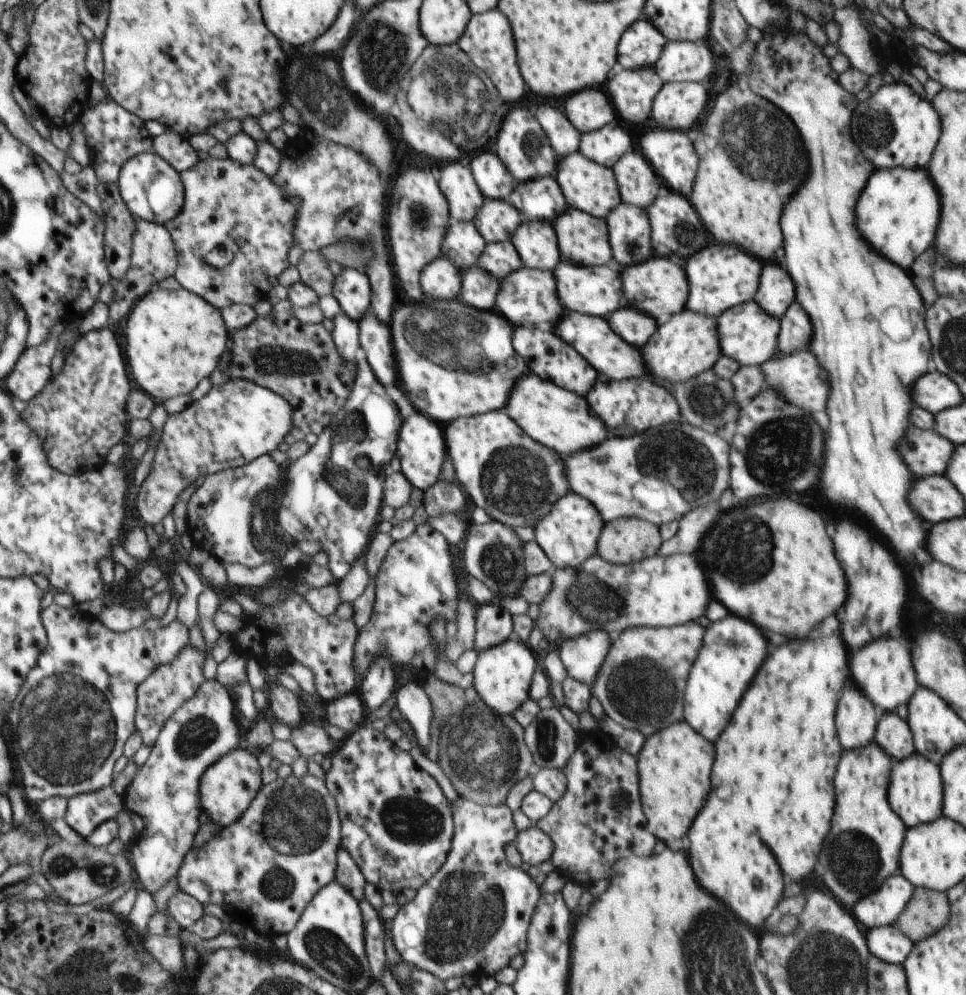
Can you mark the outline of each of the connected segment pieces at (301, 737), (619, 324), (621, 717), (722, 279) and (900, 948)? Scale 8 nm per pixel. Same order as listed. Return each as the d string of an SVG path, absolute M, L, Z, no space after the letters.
M304 722L291 731L289 741L306 758L313 757L318 752L325 757L331 756L342 743L331 739L325 728L311 722Z
M619 308L614 314L608 316L612 330L618 334L622 340L630 342L630 345L636 346L639 349L644 346L650 336L654 334L655 329L658 328L655 320L648 314L636 308Z
M698 621L683 625L658 628L628 628L612 639L602 670L592 684L591 693L602 704L605 714L627 729L636 729L644 736L652 736L659 730L684 721L684 690L690 668L694 666L698 652L704 644L704 628Z
M716 242L708 248L702 248L688 257L686 266L683 267L689 282L685 308L717 318L733 306L752 301L758 292L763 265L764 262L748 254L740 246Z
M895 925L869 929L867 946L876 958L890 964L902 965L914 943Z

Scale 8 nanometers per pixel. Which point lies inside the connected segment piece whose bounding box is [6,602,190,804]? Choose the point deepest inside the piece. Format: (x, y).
(77, 707)

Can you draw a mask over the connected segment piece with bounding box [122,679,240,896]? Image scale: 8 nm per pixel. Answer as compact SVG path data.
M205 679L196 694L168 717L150 756L122 795L125 810L136 828L132 847L126 852L137 871L137 883L152 896L172 876L181 872L196 843L197 833L201 830L199 817L204 810L201 780L206 770L240 748L234 704L237 704L236 700L232 702L224 685Z

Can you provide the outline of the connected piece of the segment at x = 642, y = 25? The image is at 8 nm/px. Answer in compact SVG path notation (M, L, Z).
M644 18L637 20L618 43L618 64L624 69L653 67L667 43L666 38Z

